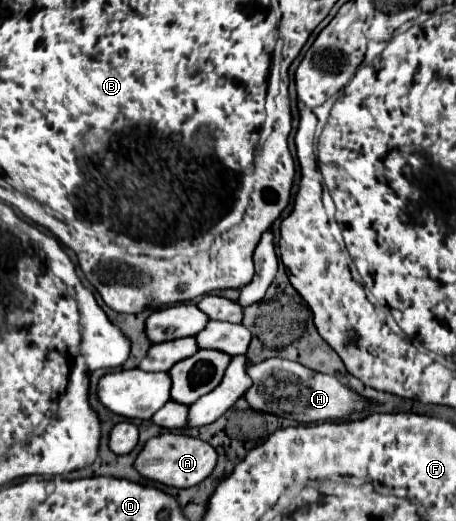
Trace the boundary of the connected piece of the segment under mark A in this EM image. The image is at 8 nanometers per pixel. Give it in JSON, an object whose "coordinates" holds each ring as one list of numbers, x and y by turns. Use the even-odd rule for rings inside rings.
{"coordinates":[[167,432,151,438,135,460,135,468,145,478,151,478,155,482,163,482,175,488,189,488,203,482,215,470,215,466,217,466,217,450,213,450,209,442,187,434,175,434,175,432]]}

